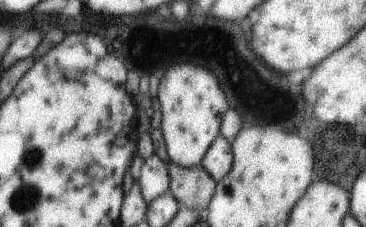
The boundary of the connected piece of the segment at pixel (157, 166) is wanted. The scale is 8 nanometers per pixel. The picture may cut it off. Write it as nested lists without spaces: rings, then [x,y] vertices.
[[[155,153],[146,157],[138,180],[148,206],[155,197],[169,191],[170,177],[167,161],[162,160]]]

